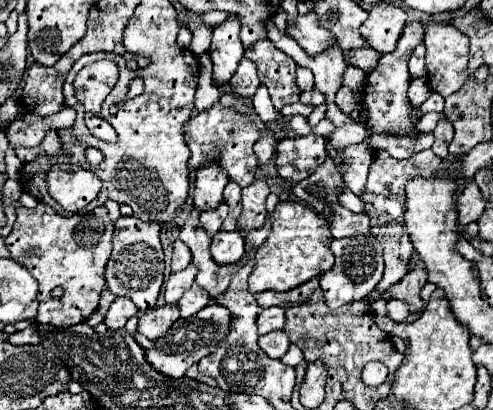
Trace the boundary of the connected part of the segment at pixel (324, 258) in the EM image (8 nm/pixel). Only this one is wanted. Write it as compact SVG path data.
M278 202L276 210L270 214L270 222L270 236L256 250L256 264L248 280L248 290L252 294L264 290L286 292L332 268L334 254L330 252L330 242L334 238L326 220L322 220L314 210L300 202Z

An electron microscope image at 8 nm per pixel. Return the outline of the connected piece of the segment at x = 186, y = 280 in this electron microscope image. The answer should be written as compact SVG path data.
M190 264L186 270L170 274L170 278L166 280L166 288L164 288L166 304L176 304L182 298L182 294L194 284L196 272L198 272L198 268L194 264Z

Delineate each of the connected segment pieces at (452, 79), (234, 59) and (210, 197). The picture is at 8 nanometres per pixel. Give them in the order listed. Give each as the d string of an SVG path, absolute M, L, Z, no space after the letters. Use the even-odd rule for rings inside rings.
M426 24L426 68L428 84L442 96L454 94L466 80L468 36L452 24Z
M228 16L222 24L212 28L210 58L214 62L214 82L228 82L242 56L244 44L240 40L240 16Z
M206 166L196 172L194 182L194 206L200 212L208 212L210 208L218 208L222 200L222 190L228 184L228 176L216 166Z

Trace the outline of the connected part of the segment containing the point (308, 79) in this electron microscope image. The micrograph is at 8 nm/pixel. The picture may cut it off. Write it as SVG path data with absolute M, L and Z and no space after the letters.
M298 68L298 88L300 90L312 90L314 88L314 76L308 72L308 68Z

